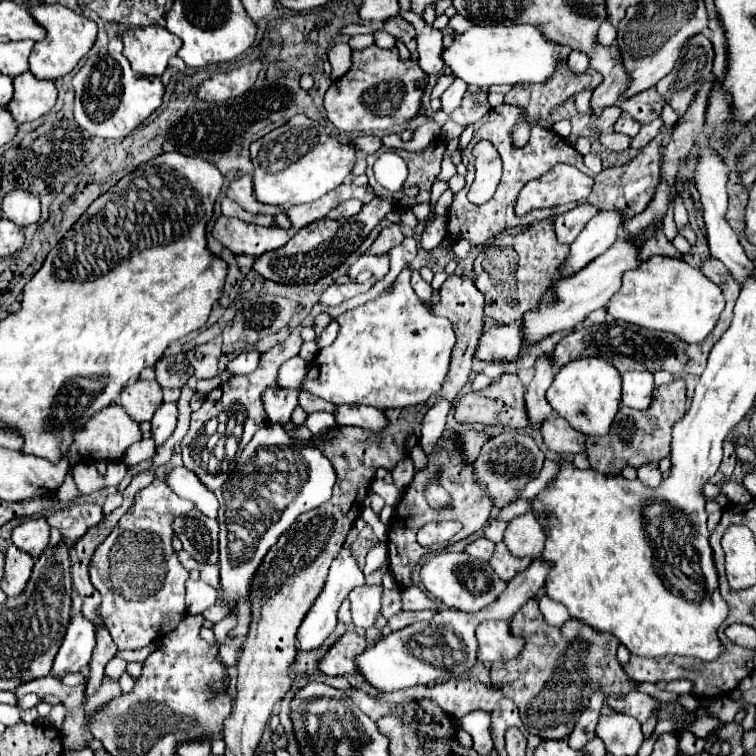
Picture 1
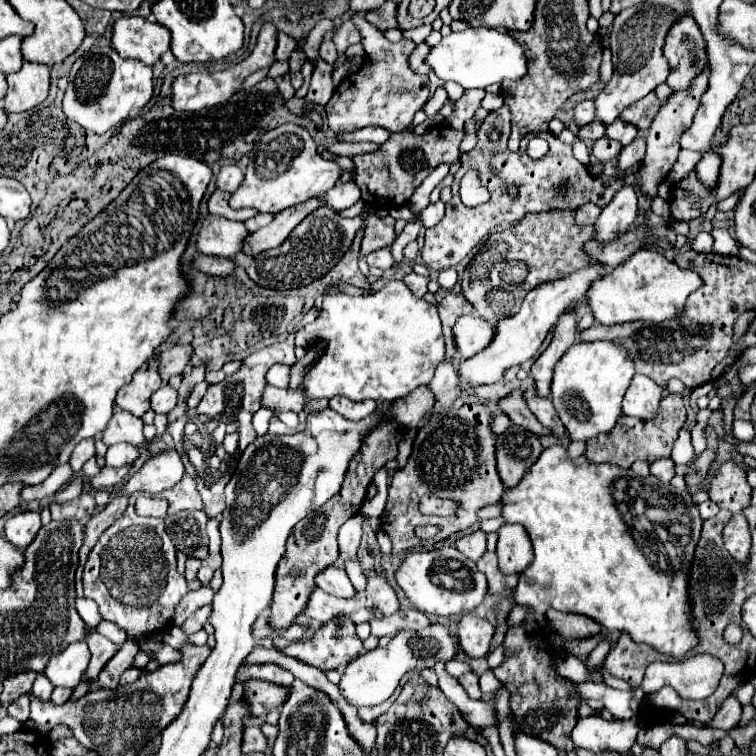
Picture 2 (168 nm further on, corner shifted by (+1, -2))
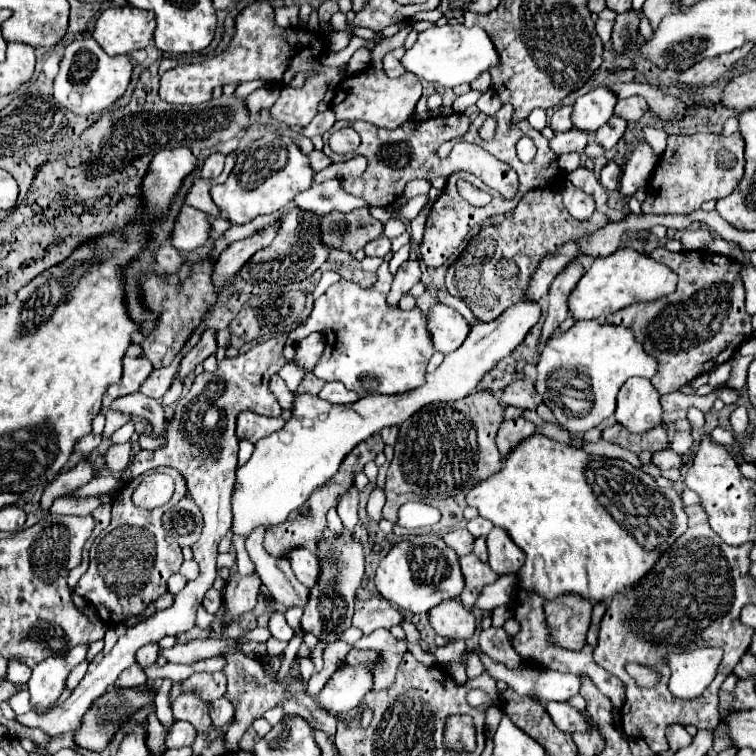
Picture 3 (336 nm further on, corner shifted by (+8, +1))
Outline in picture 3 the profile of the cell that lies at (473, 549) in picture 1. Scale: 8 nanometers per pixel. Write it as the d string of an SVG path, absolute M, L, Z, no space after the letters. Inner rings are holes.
M464 526L458 528L458 530L452 530L452 532L448 532L448 534L444 534L442 538L444 538L444 542L446 542L450 548L456 550L458 556L466 556L466 554L472 552L474 536L472 536Z

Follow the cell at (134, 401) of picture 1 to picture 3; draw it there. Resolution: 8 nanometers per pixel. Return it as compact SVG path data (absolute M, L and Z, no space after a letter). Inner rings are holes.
M140 356L140 358L124 358L124 374L122 374L122 380L118 384L112 384L108 388L108 398L110 400L116 400L116 398L122 398L122 396L128 396L128 394L134 394L138 392L138 388L142 386L142 382L152 374L152 364L148 358Z

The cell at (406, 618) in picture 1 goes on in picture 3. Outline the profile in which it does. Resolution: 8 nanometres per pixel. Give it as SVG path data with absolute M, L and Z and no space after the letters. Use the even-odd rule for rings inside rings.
M382 598L364 600L356 608L352 618L352 626L360 628L364 634L372 634L376 628L390 628L402 622L404 622L404 614Z

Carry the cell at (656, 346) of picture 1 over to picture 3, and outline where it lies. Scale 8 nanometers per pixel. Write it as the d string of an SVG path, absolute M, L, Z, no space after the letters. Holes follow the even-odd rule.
M656 248L650 252L650 258L656 262L662 262L670 266L678 274L678 288L674 294L660 298L650 304L634 304L628 306L626 310L620 310L618 314L612 314L606 318L610 324L620 324L632 330L634 338L642 348L646 348L646 354L654 356L658 362L658 374L652 378L652 386L660 394L668 394L678 390L680 386L688 384L696 376L704 372L712 372L720 362L728 362L734 352L752 336L752 326L750 326L750 316L744 308L744 282L740 274L740 262L734 258L726 258L722 254L714 254L708 250L694 250L694 252L670 252L666 248Z

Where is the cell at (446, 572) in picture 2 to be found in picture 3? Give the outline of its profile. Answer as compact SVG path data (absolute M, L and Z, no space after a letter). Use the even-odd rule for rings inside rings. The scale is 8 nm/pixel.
M436 534L412 536L396 544L380 562L374 582L384 600L412 614L426 614L440 602L458 598L464 586L458 554L454 554L454 550L450 550Z

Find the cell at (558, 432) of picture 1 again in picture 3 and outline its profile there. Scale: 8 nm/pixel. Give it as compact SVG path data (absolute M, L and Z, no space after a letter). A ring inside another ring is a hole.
M524 378L506 386L506 390L502 392L502 402L510 406L520 406L526 410L536 410L542 404L542 396L536 392L534 384L528 378Z

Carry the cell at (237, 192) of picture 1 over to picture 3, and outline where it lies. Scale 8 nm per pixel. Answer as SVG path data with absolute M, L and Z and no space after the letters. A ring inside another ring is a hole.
M210 154L200 168L202 178L218 178L224 170L224 154Z

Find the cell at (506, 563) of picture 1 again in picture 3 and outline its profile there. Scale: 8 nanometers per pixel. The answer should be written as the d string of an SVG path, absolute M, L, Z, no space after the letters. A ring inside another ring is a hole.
M466 554L460 558L460 566L462 566L462 574L466 580L466 586L460 594L460 600L466 608L474 606L478 594L482 592L484 586L492 584L498 580L498 576L490 570L490 566L486 562L482 562L476 554Z

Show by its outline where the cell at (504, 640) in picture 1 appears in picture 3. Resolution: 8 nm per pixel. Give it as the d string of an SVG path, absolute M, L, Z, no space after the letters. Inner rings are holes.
M448 600L430 610L430 624L438 636L450 640L468 640L476 632L476 616L458 600Z

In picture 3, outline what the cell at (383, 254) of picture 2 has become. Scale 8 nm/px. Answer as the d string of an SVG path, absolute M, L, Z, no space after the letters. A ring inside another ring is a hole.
M380 236L374 242L370 242L364 248L364 252L366 252L366 256L380 256L380 258L384 258L390 252L390 240L386 236Z

